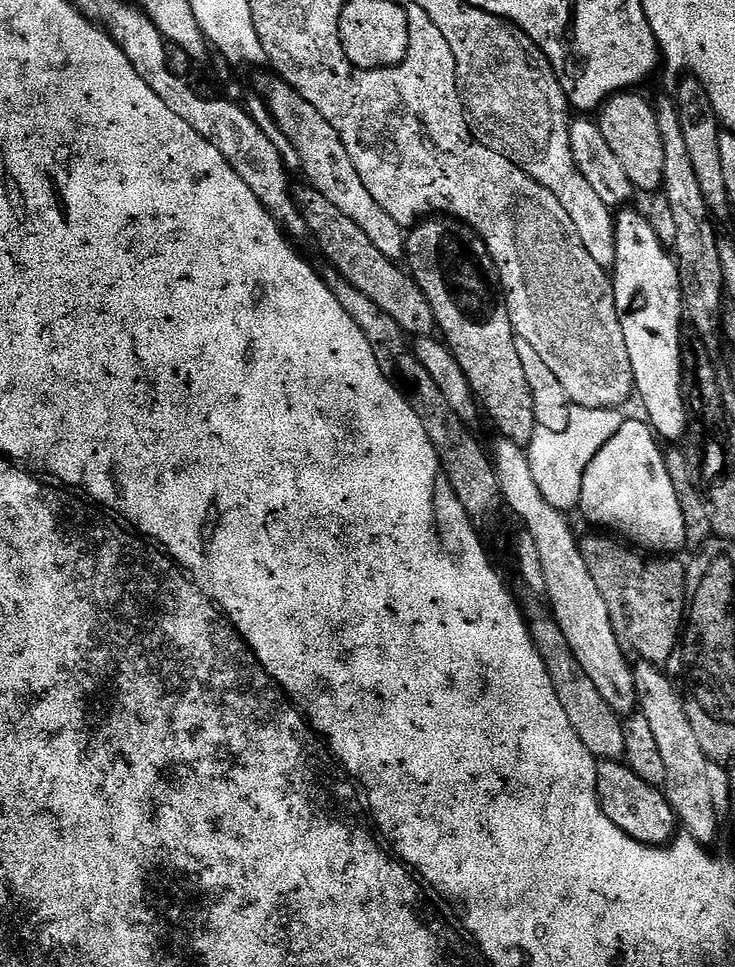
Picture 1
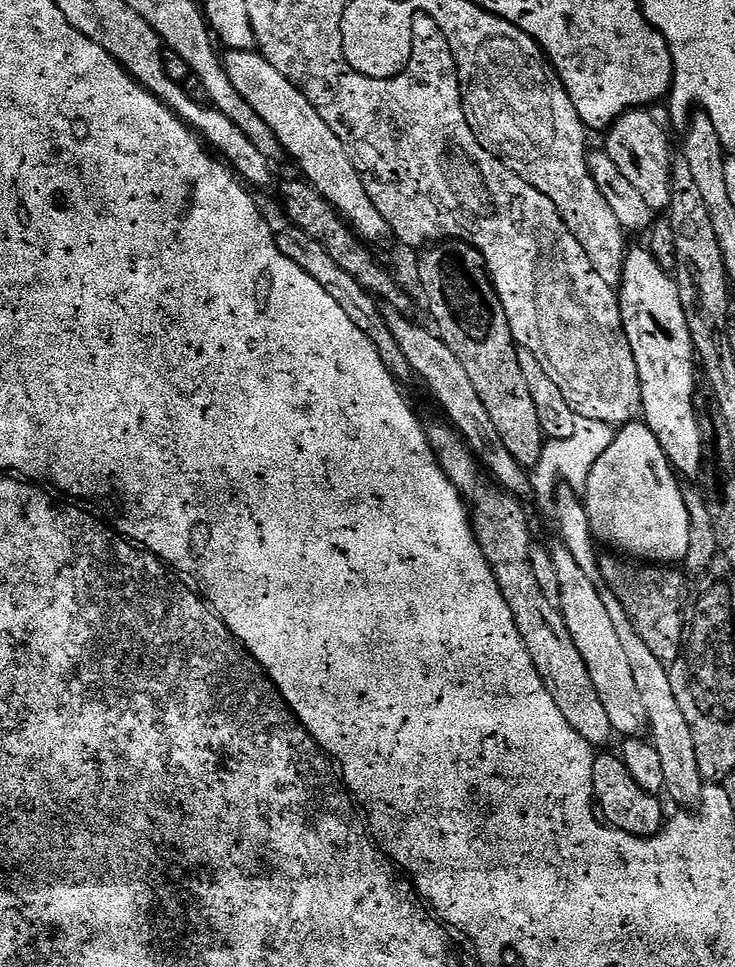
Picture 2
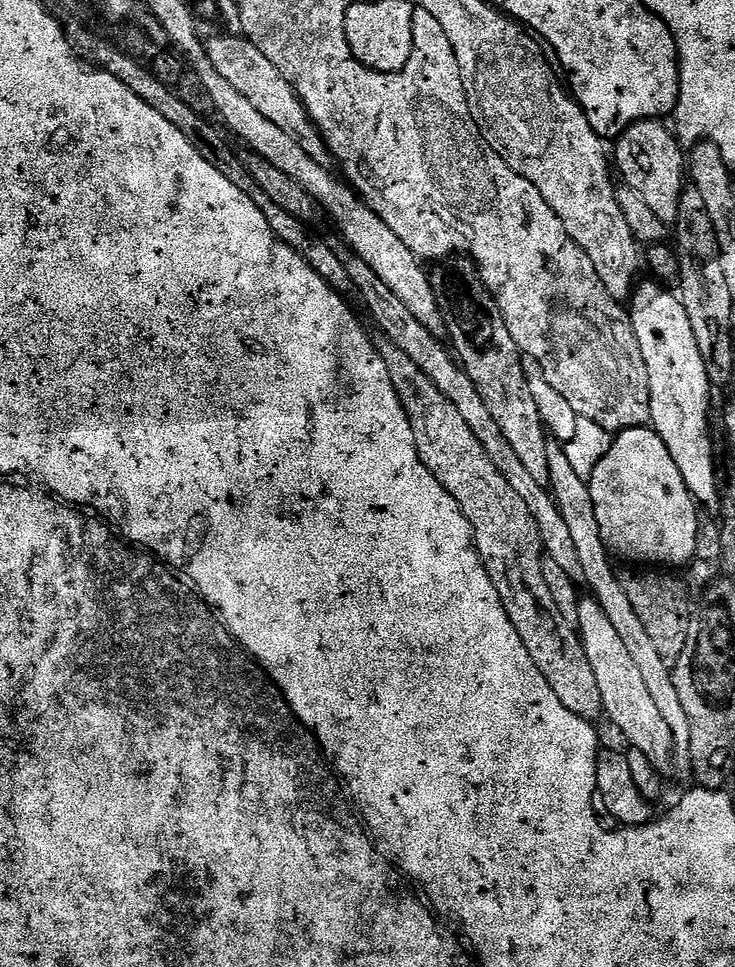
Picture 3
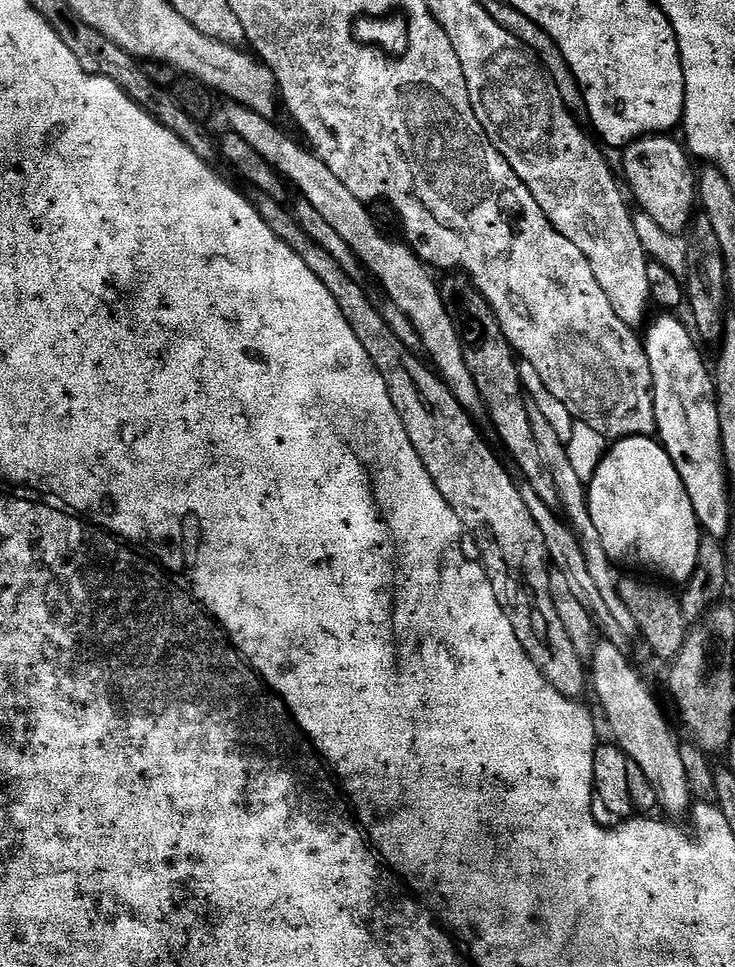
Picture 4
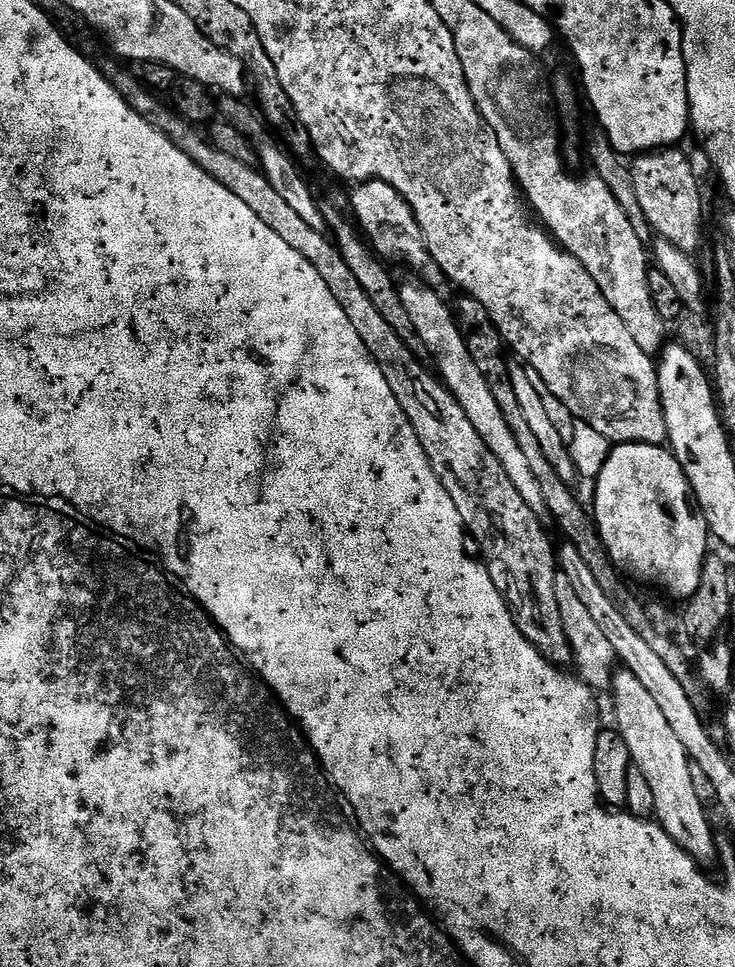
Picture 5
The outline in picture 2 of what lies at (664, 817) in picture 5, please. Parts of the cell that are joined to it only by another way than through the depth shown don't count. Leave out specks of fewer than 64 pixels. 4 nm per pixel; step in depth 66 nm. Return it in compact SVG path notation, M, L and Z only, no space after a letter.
M553 547L551 553L560 586L560 613L570 630L570 638L574 638L574 646L578 646L578 654L582 654L582 662L586 662L586 670L590 670L590 678L594 678L598 698L602 698L602 706L606 706L606 714L610 714L613 733L620 735L621 732L624 738L636 738L647 733L650 728L648 707L642 690L638 690L634 670L630 670L630 661L626 659L626 650L622 650L614 622L602 602L602 594L596 589L596 584L586 578L582 566L578 566L568 548Z

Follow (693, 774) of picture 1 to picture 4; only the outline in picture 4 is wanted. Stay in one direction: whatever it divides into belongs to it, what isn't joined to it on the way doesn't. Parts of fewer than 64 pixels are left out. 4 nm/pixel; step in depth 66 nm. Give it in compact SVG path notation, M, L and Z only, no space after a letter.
M533 411L531 425L534 426L534 436L538 438L538 450L542 450L542 458L554 478L554 486L558 486L558 496L563 515L580 539L582 554L586 554L586 567L589 568L590 574L594 577L594 582L598 586L598 591L602 593L602 599L609 607L610 614L614 614L614 622L618 622L618 626L622 626L622 630L626 634L635 633L637 627L634 622L634 614L630 614L630 606L626 606L626 602L622 602L622 594L620 593L621 573L616 573L618 571L617 565L606 554L606 550L602 546L602 538L598 538L594 518L590 518L588 484L578 478L577 471L574 470L573 463L570 462L568 446L562 442L562 438L558 438L554 426L550 426L550 422L546 422L546 414Z

